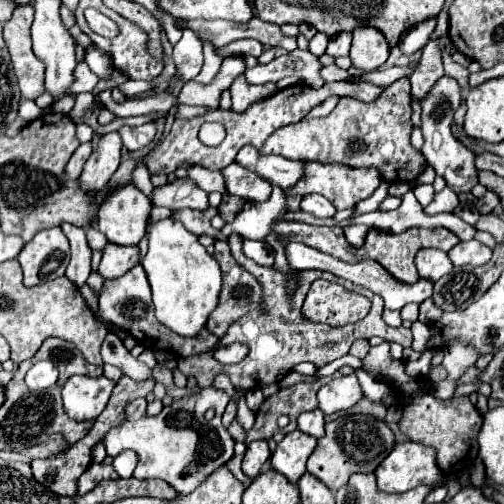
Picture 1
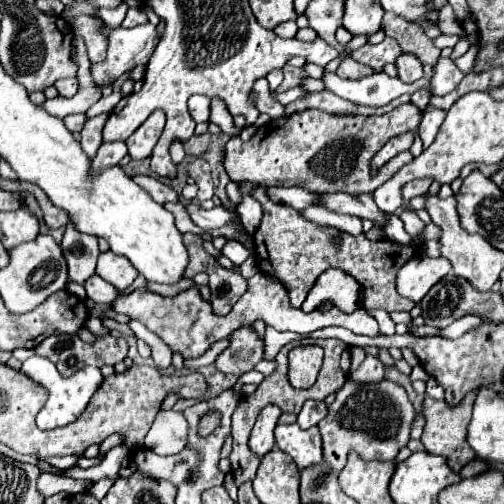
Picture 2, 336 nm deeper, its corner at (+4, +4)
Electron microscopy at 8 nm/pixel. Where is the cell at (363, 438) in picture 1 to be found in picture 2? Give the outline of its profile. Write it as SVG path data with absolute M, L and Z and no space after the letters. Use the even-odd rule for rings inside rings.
M346 380L346 384L336 392L336 400L328 406L328 416L318 424L324 462L338 474L350 452L358 452L364 460L394 460L398 450L410 440L410 424L414 414L416 412L406 396L406 390L400 384L382 380L358 386Z

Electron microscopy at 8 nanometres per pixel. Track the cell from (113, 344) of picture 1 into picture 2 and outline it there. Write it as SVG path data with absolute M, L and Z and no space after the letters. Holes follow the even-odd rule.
M160 408L152 428L146 434L144 446L160 456L178 454L186 446L186 432L188 422L180 412Z

